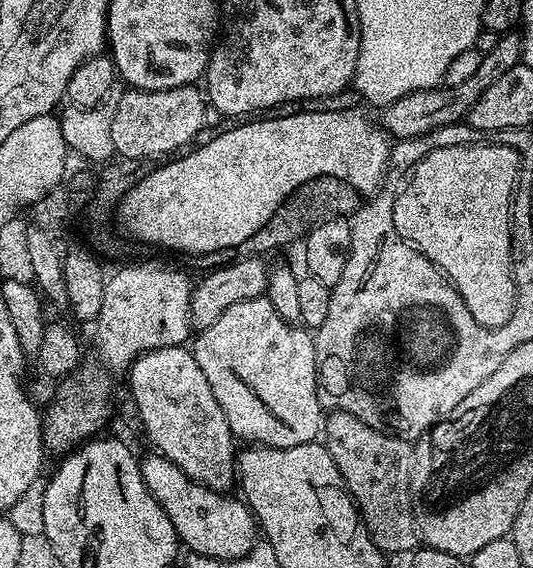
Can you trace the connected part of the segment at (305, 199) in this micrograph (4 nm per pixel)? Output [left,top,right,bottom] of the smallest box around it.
[234,176,360,258]

